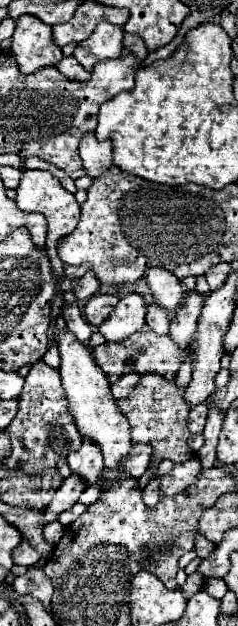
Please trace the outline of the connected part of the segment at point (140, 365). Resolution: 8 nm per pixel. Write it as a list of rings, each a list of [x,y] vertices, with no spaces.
[[[148,324],[142,326],[142,330],[134,332],[134,336],[130,336],[130,340],[126,340],[126,344],[102,344],[94,350],[94,358],[96,364],[100,366],[100,370],[104,374],[128,374],[128,372],[136,372],[136,374],[160,374],[166,380],[174,380],[180,364],[186,362],[188,358],[188,350],[180,348],[168,334],[166,336],[158,336]]]

